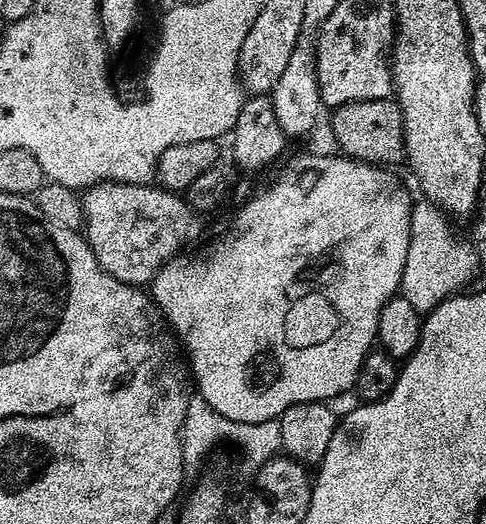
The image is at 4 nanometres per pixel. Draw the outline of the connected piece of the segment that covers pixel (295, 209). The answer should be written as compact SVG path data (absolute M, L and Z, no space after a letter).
M334 153L335 155L295 155L283 168L279 171L279 176L268 185L267 191L259 191L239 212L235 215L235 220L231 223L231 228L208 249L207 255L195 255L190 259L187 253L180 253L174 259L170 259L165 266L159 270L154 279L149 284L149 294L155 300L155 304L159 306L159 310L163 313L163 318L167 320L172 331L175 332L182 350L185 352L186 358L189 360L189 371L193 376L193 383L199 386L197 391L198 398L209 401L209 405L213 405L213 409L217 409L217 413L221 413L221 417L225 417L229 421L237 421L238 423L260 423L261 421L269 421L270 419L278 419L280 415L285 413L285 409L289 409L298 403L321 403L331 401L334 395L343 395L346 391L350 392L355 386L355 379L359 375L361 365L365 361L368 351L372 350L373 344L376 342L379 333L379 311L391 299L396 298L399 291L399 282L403 276L405 267L405 257L409 247L409 233L411 232L411 209L413 199L407 196L407 191L390 175L388 168L383 165L373 163L363 163L359 159L348 159L342 153Z

